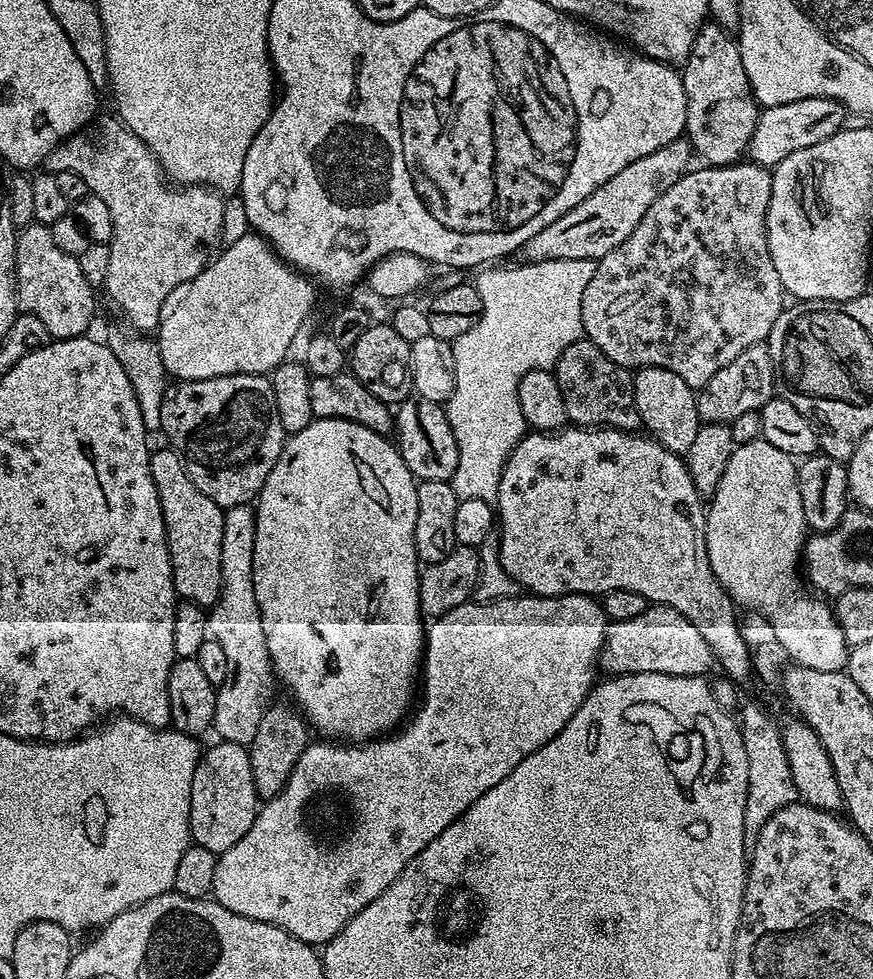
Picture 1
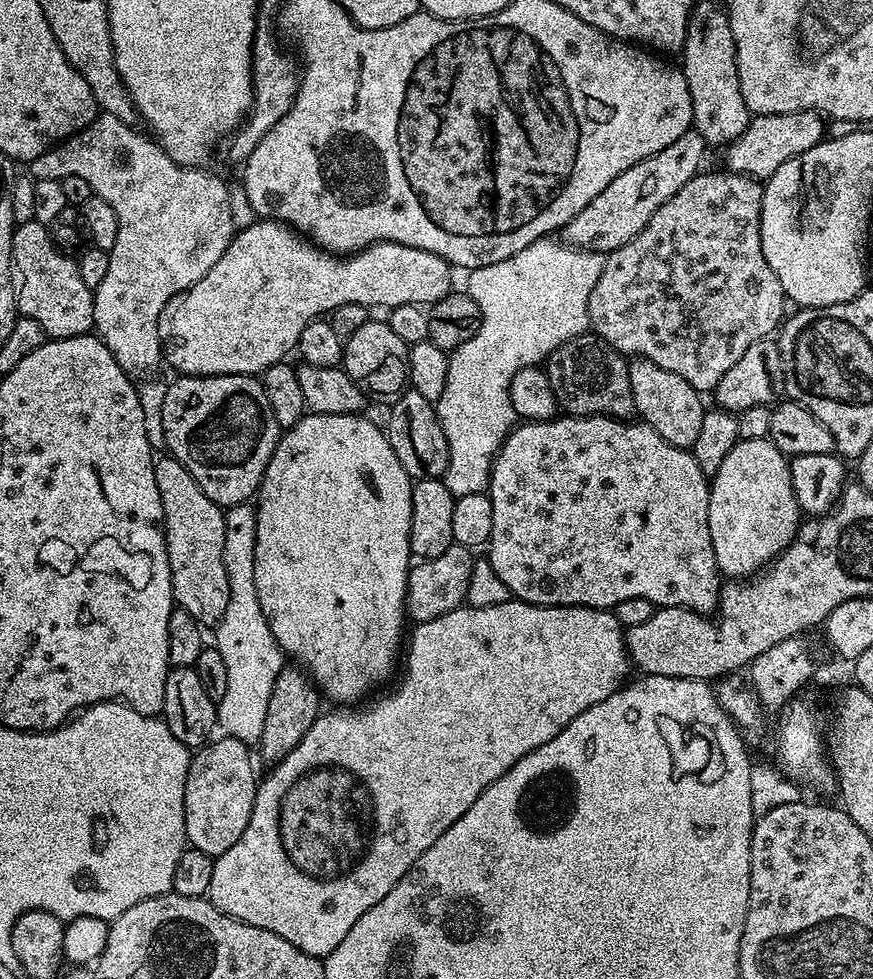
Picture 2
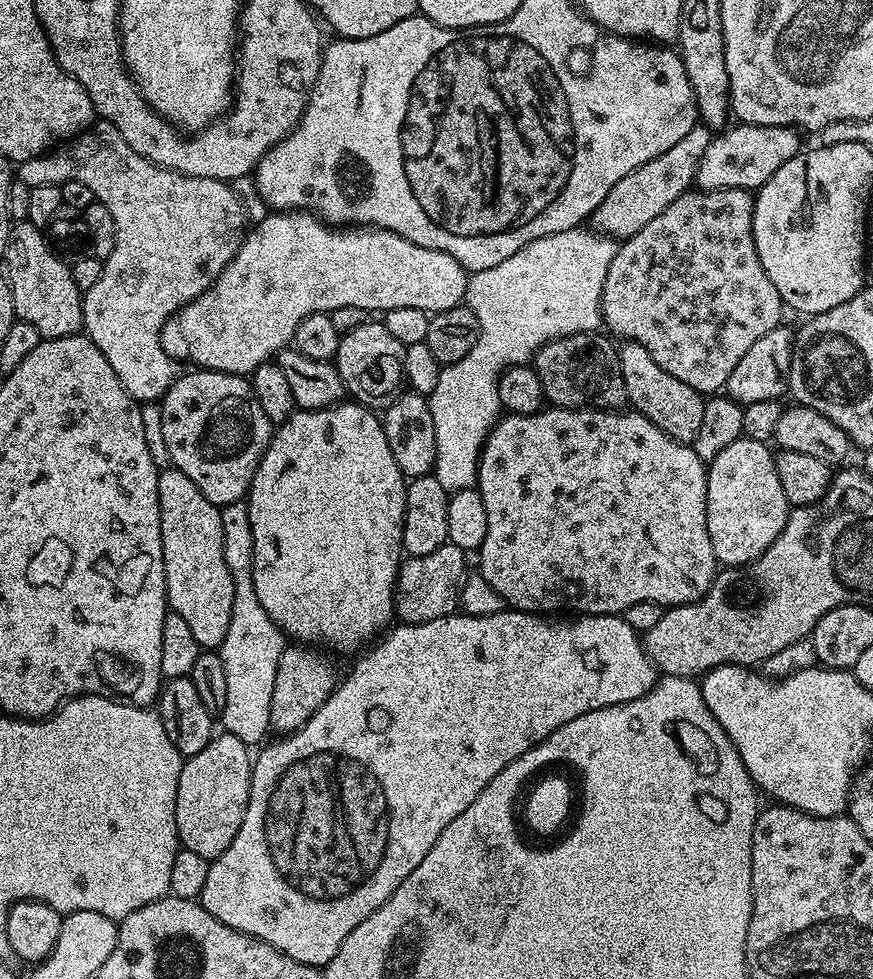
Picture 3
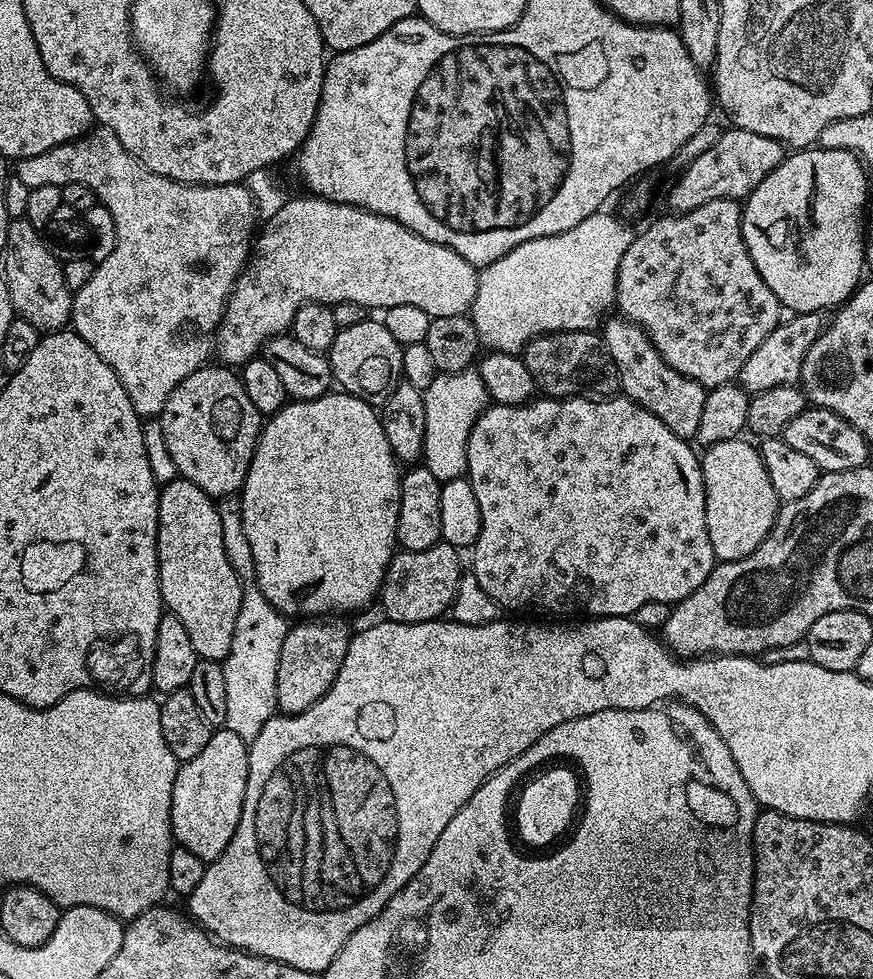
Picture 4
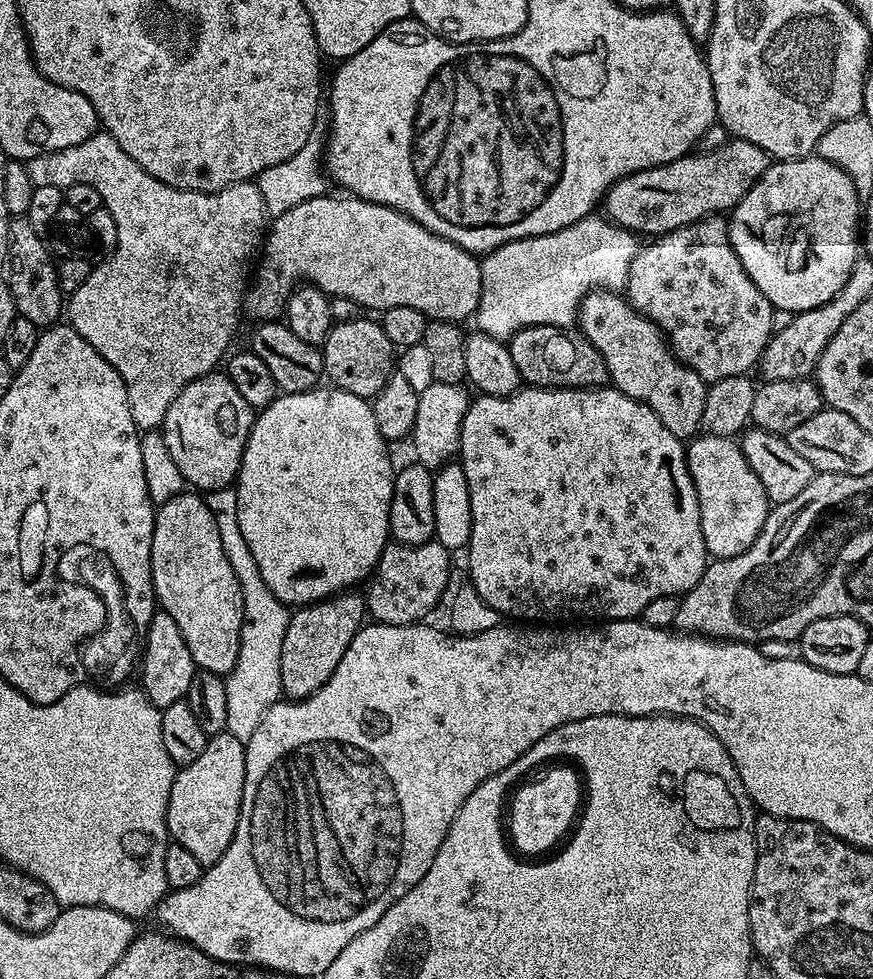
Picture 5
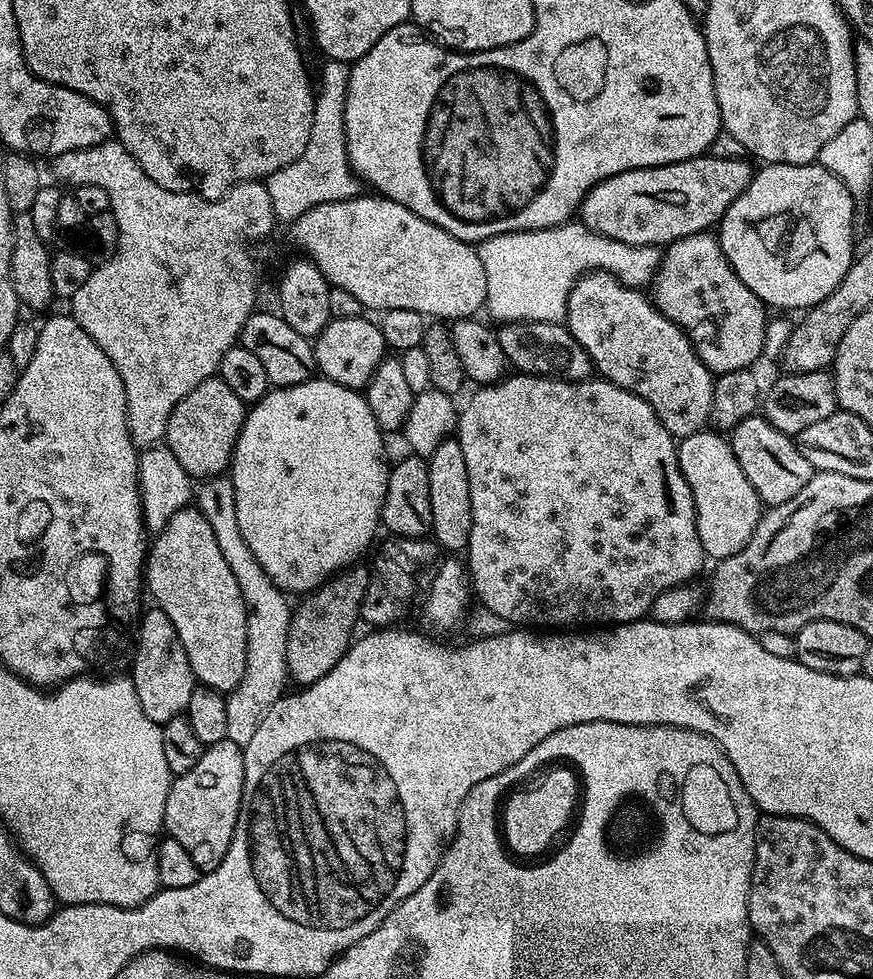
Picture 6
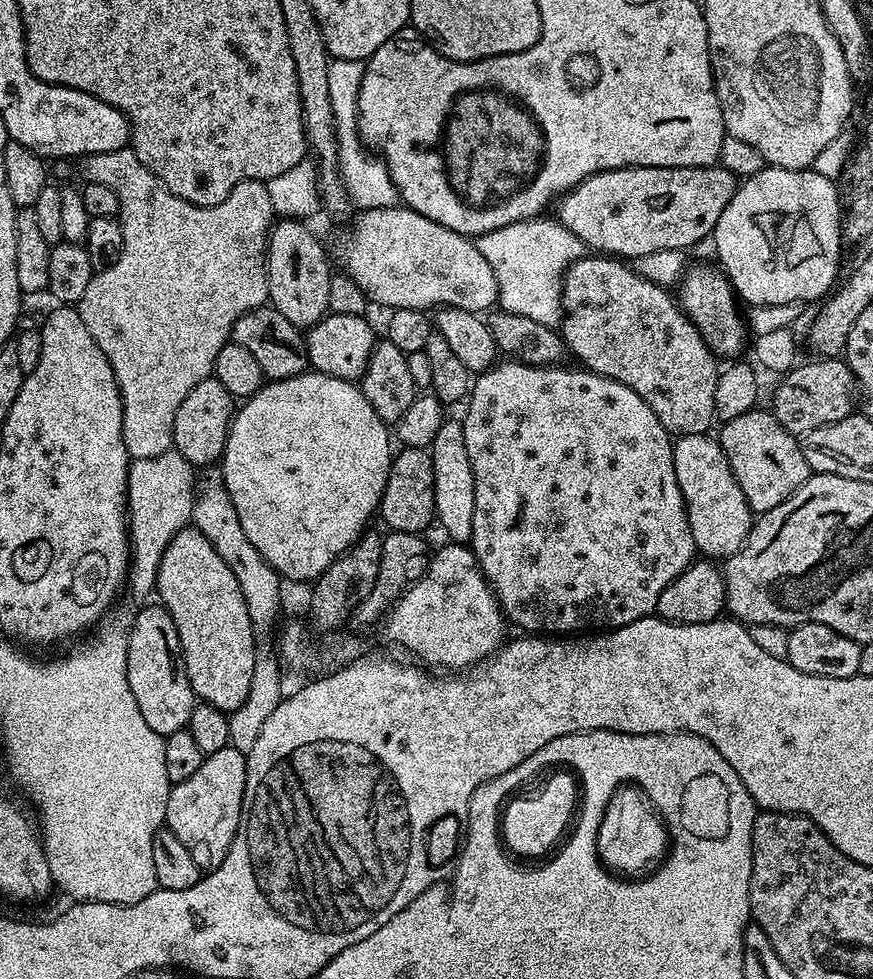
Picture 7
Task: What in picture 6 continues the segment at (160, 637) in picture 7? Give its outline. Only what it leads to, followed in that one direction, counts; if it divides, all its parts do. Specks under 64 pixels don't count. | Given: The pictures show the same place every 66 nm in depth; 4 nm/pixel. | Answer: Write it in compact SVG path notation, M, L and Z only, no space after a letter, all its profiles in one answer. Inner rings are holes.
M155 606L149 608L148 613L145 611L139 617L138 627L134 632L136 653L132 656L130 679L138 694L138 702L142 702L142 710L146 710L146 718L162 726L175 716L187 713L194 677L186 658L186 650L182 650L178 630L174 630L174 622L166 618L162 609Z

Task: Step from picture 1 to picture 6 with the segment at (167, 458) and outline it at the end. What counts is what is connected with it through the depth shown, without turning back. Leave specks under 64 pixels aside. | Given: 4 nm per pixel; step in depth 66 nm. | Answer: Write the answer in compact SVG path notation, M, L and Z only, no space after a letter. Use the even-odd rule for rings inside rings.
M189 506L178 510L161 532L155 533L153 542L146 552L144 579L146 592L153 596L155 607L160 608L174 622L174 630L178 630L178 638L182 642L182 650L186 650L186 658L190 662L193 677L203 687L212 688L215 692L227 694L232 692L238 682L242 682L242 674L246 670L246 622L248 611L242 598L242 590L238 590L238 581L230 571L226 558L222 558L222 549L214 538L214 530L210 530L210 522L200 513L199 508Z

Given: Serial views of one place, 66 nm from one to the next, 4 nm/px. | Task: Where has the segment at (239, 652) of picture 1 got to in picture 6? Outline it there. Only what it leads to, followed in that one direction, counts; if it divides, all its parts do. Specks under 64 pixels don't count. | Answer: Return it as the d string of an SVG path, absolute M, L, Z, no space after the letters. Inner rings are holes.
M231 475L208 477L195 489L194 504L206 522L210 522L210 530L214 530L214 538L222 549L222 558L226 558L234 579L238 581L238 590L242 590L248 611L246 670L242 674L242 682L238 682L238 686L226 696L226 734L229 740L243 746L254 738L254 730L258 730L266 710L270 710L270 706L285 695L284 683L290 680L286 666L286 638L290 634L294 608L291 603L288 605L289 597L272 581L270 574L258 566L258 558L250 554L250 546L246 546L242 530L238 530L238 510L234 510Z

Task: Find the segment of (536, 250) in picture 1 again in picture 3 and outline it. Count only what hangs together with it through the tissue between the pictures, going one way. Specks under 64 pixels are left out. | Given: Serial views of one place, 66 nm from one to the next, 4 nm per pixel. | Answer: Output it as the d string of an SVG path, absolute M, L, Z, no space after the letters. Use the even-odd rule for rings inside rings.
M697 122L690 130L690 134L686 134L686 138L670 146L666 154L658 154L658 158L626 174L626 178L615 184L614 190L610 190L606 198L602 198L602 202L592 213L591 227L620 242L638 234L638 230L642 230L642 226L646 226L650 218L658 218L658 214L662 214L662 210L666 210L670 202L677 200L681 194L695 185L698 162L702 162L702 154L706 154L706 146L710 146L713 135L713 129Z

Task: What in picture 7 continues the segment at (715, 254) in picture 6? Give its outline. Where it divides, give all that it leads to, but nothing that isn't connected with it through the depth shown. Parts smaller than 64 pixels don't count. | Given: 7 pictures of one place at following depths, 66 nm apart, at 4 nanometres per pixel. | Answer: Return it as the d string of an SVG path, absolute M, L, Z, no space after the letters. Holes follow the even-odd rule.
M696 264L685 267L684 275L680 277L678 285L678 303L682 311L687 314L688 321L700 331L700 336L713 356L736 358L744 348L744 332L746 336L746 320L736 309L738 297L732 291L732 284L723 271L711 268L708 264Z

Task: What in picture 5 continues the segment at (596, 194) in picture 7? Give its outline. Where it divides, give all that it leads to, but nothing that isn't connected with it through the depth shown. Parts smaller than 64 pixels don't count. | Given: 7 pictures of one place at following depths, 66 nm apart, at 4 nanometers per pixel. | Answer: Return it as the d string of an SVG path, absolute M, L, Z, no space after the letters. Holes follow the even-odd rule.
M732 138L718 148L700 150L669 164L624 176L604 197L603 215L633 234L645 232L648 238L664 236L687 224L696 224L706 216L735 208L754 182L762 178L769 163L768 153L754 146L754 142Z

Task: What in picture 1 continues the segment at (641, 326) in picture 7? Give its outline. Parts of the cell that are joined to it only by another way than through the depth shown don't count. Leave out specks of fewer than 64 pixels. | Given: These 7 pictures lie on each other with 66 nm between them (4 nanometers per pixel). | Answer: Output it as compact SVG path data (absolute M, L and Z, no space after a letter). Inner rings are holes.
M645 366L634 376L634 402L638 406L641 425L653 440L677 454L686 454L690 450L690 445L694 443L694 437L702 426L697 395L697 389L686 386L686 382L682 382L674 370Z

